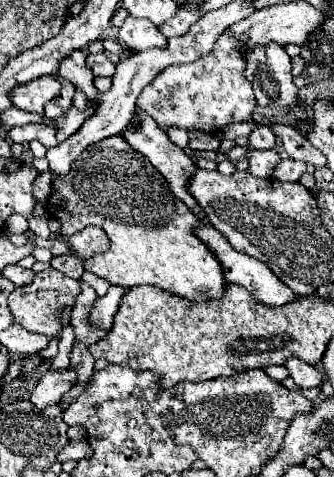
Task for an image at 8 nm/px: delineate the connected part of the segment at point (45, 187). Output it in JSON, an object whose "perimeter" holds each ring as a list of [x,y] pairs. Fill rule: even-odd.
{"perimeter":[[[50,172],[38,174],[38,178],[34,180],[34,198],[40,204],[46,204],[48,196],[50,196],[50,190],[52,190],[52,174]]]}

